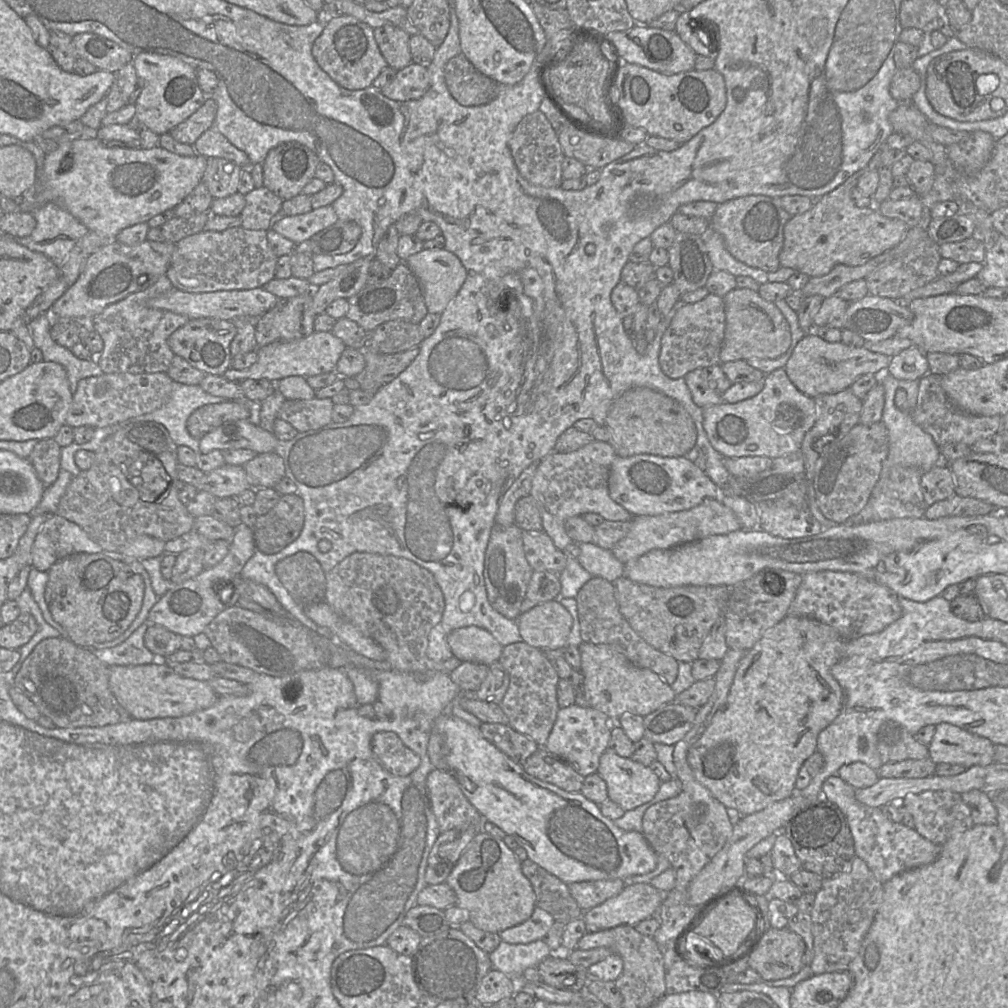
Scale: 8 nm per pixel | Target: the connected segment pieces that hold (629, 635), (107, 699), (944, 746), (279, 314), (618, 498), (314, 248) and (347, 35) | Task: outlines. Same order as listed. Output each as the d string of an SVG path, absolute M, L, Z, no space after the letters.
M592 577L575 597L580 622L582 642L592 644L616 644L626 658L635 666L647 668L659 675L670 686L676 680L679 662L648 644L630 626L622 615L615 597L613 584L601 577Z
M62 636L46 638L35 646L23 662L14 678L13 686L26 695L41 714L49 718L58 728L100 727L126 722L132 717L120 705L110 689L110 667L98 659L90 649L76 645L69 638Z
M949 723L936 725L928 752L935 764L958 764L970 768L994 762L994 744L989 739Z
M312 292L279 299L277 304L256 322L255 340L257 347L275 341L294 341L302 338L302 315L310 307L311 302Z
M638 454L617 456L608 480L610 497L632 516L659 515L691 509L706 499L719 499L720 488L687 457Z
M339 220L309 239L311 254L339 255L351 251L362 233L353 221Z
M335 14L326 19L322 33L313 43L312 55L334 82L348 90L371 86L388 66L374 38L374 29L353 16L343 14Z

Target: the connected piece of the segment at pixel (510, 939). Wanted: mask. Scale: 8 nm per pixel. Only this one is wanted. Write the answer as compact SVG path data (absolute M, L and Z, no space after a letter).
M535 907L526 921L501 931L501 941L509 944L527 944L542 940L554 923L553 917L545 910Z

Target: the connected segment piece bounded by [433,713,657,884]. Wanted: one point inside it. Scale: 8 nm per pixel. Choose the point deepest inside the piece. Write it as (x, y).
(566, 834)

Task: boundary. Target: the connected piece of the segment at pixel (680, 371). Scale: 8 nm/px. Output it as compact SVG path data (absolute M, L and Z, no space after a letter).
M709 293L696 303L679 304L661 339L661 370L669 378L678 379L697 368L720 365L719 355L724 336L725 311L722 297Z

